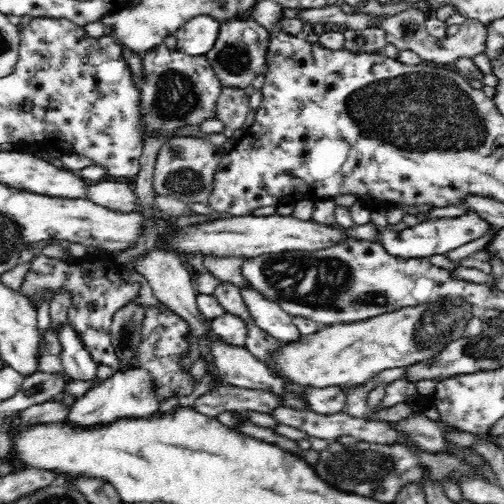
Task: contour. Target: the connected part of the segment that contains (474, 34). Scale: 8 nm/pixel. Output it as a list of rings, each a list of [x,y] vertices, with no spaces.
[[[412,9],[406,13],[396,14],[395,16],[382,19],[374,27],[382,28],[386,31],[388,43],[394,45],[398,51],[412,50],[420,56],[420,59],[426,63],[436,64],[438,66],[450,67],[459,57],[473,58],[482,55],[485,50],[486,25],[480,21],[468,18],[464,24],[459,27],[458,33],[446,38],[446,40],[437,40],[427,34],[423,15],[420,10]]]

